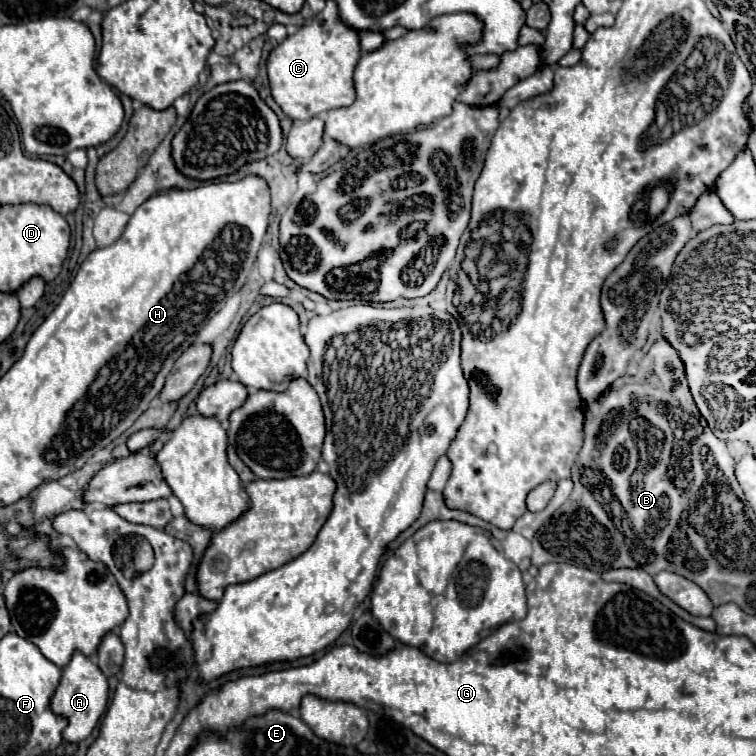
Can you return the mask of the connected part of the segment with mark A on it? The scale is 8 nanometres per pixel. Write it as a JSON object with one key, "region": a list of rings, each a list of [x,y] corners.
{"region":[[[74,653],[70,663],[62,669],[62,679],[56,687],[56,693],[54,693],[52,701],[50,701],[50,709],[56,715],[60,715],[68,721],[66,729],[62,731],[62,737],[66,741],[72,741],[72,743],[86,739],[92,733],[92,729],[96,727],[102,713],[106,711],[106,707],[108,707],[108,681],[106,681],[106,675],[88,657],[84,657],[82,653]]]}

